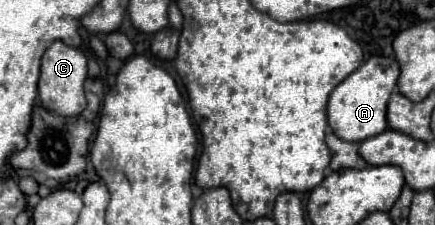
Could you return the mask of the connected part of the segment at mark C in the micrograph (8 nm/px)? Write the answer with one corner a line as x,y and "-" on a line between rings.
61,40
53,42
41,58
41,76
39,76
39,100
41,100
41,104
59,116
79,116
87,106
85,94
83,94
85,78
87,78
85,54
79,48
67,46

